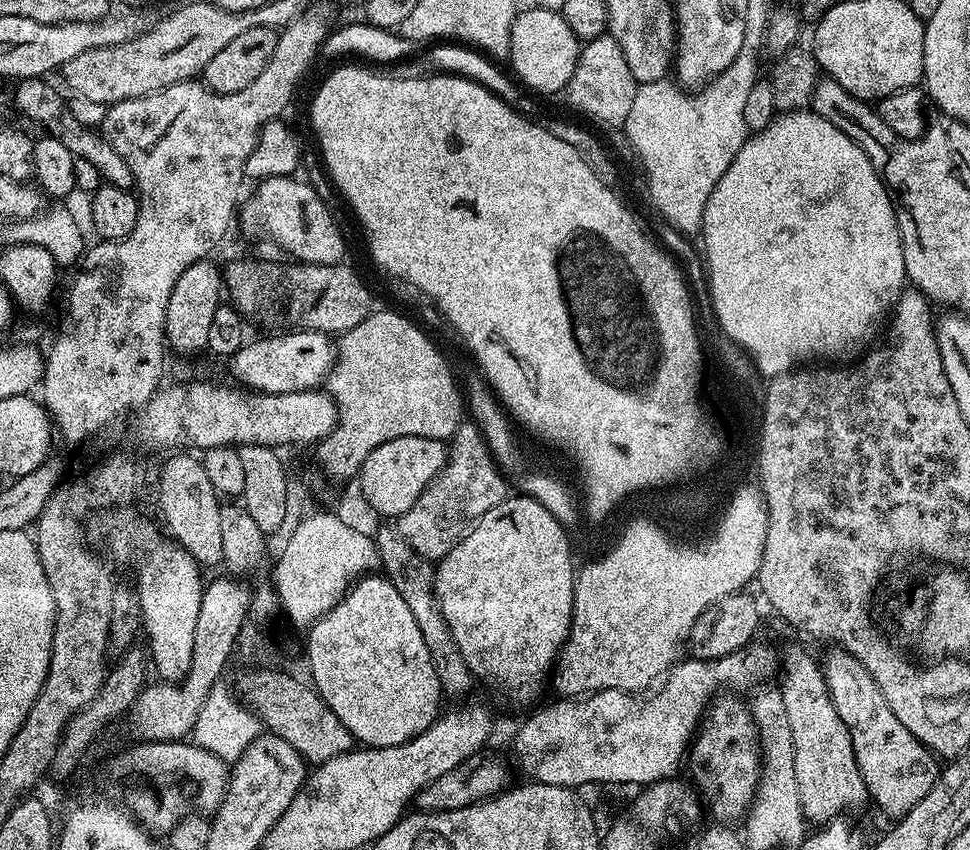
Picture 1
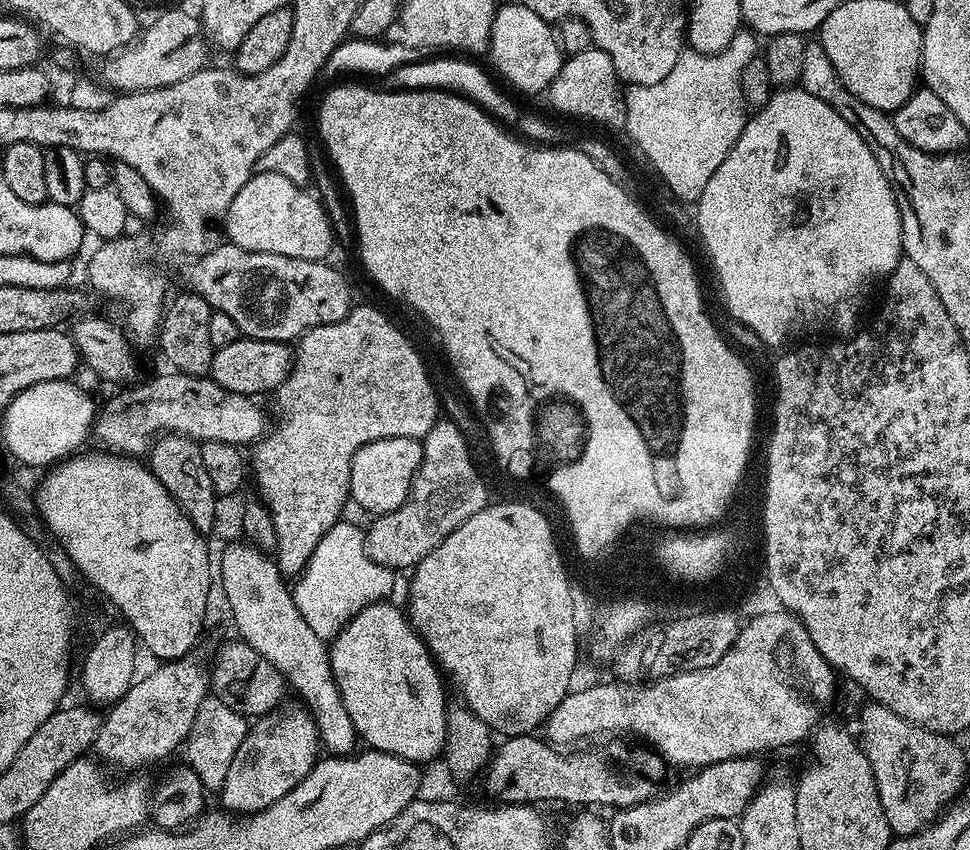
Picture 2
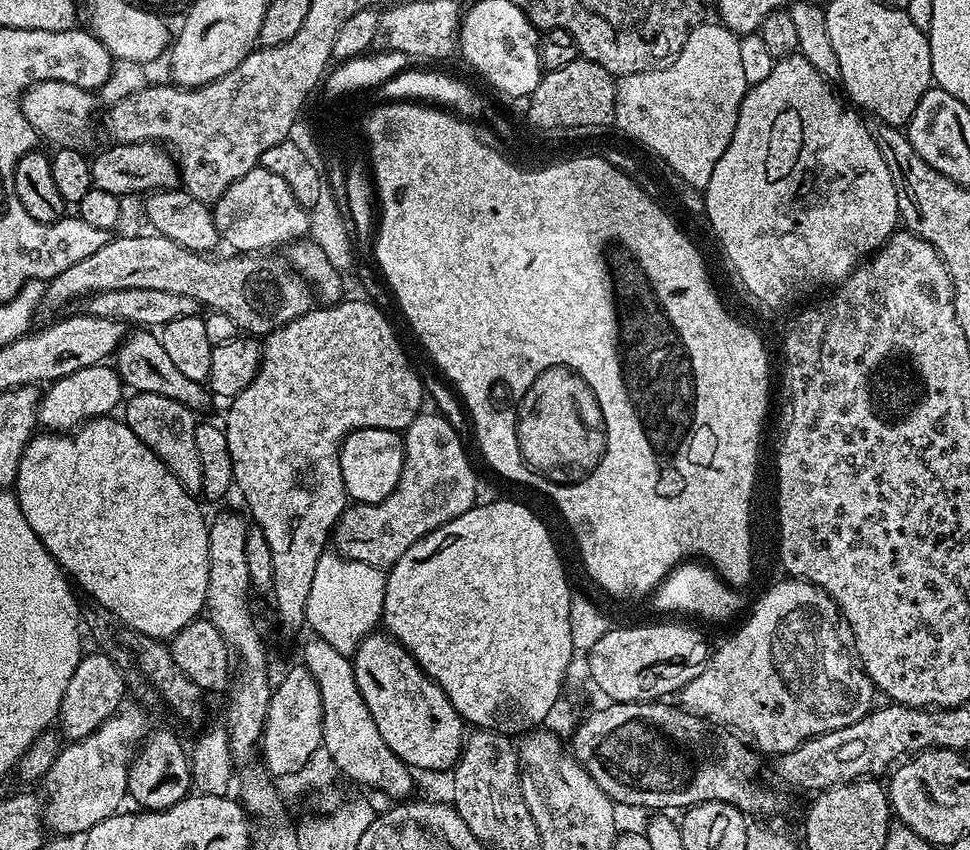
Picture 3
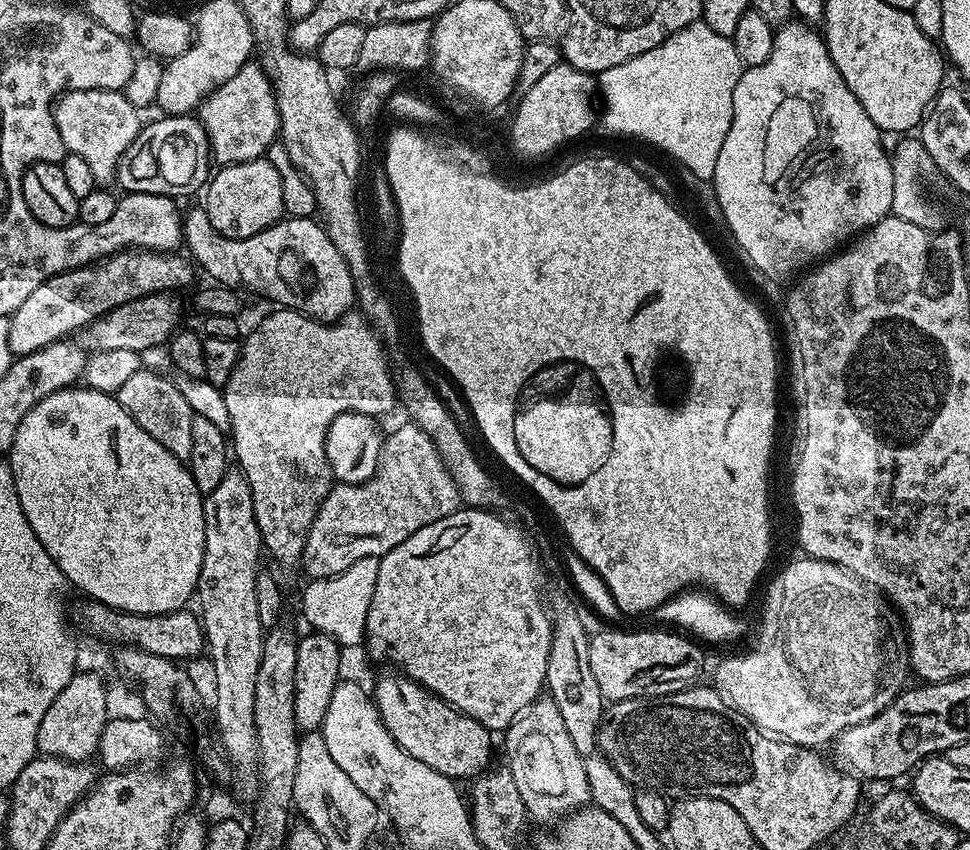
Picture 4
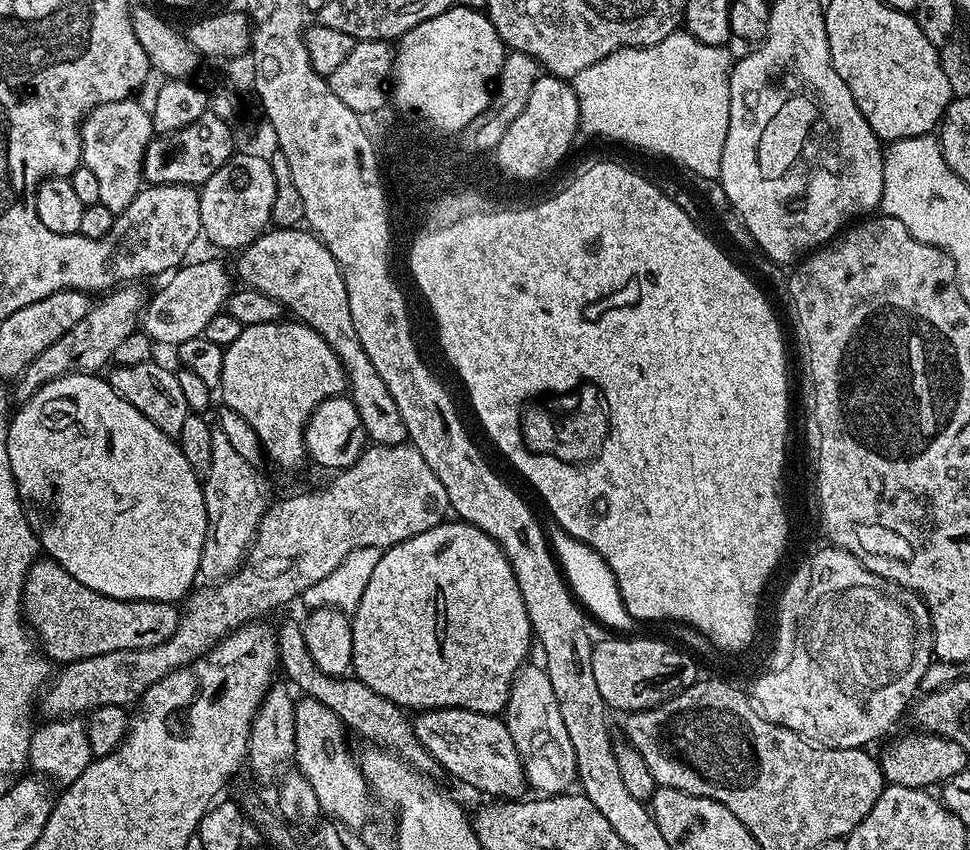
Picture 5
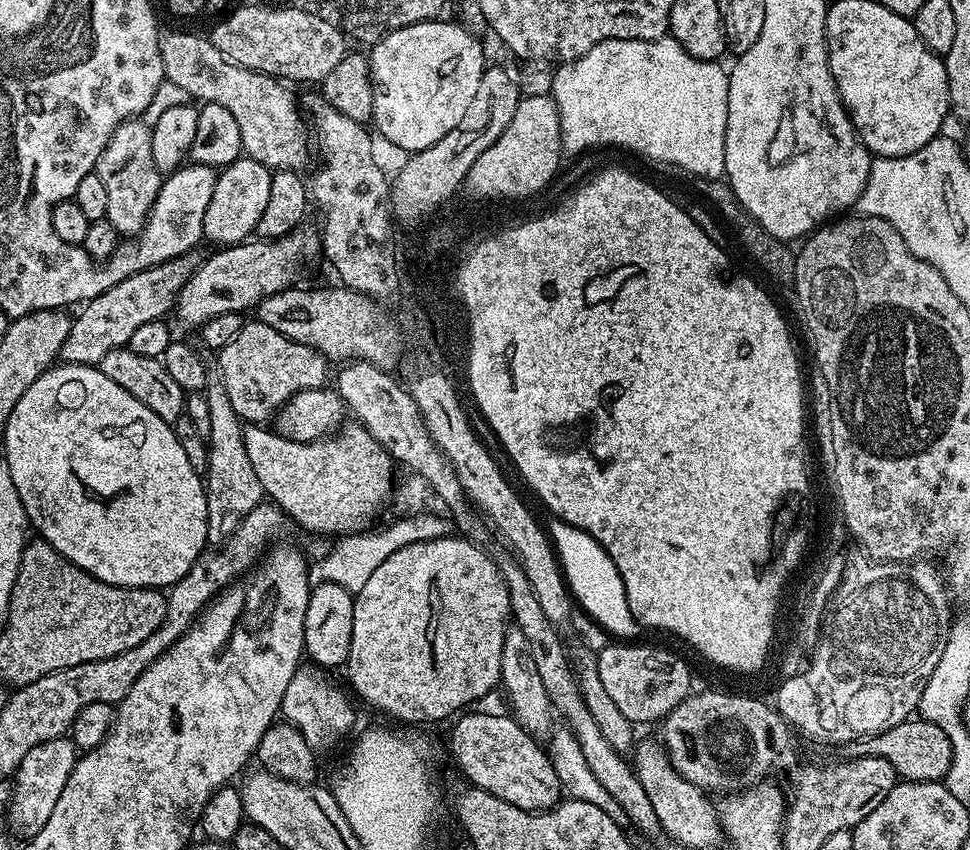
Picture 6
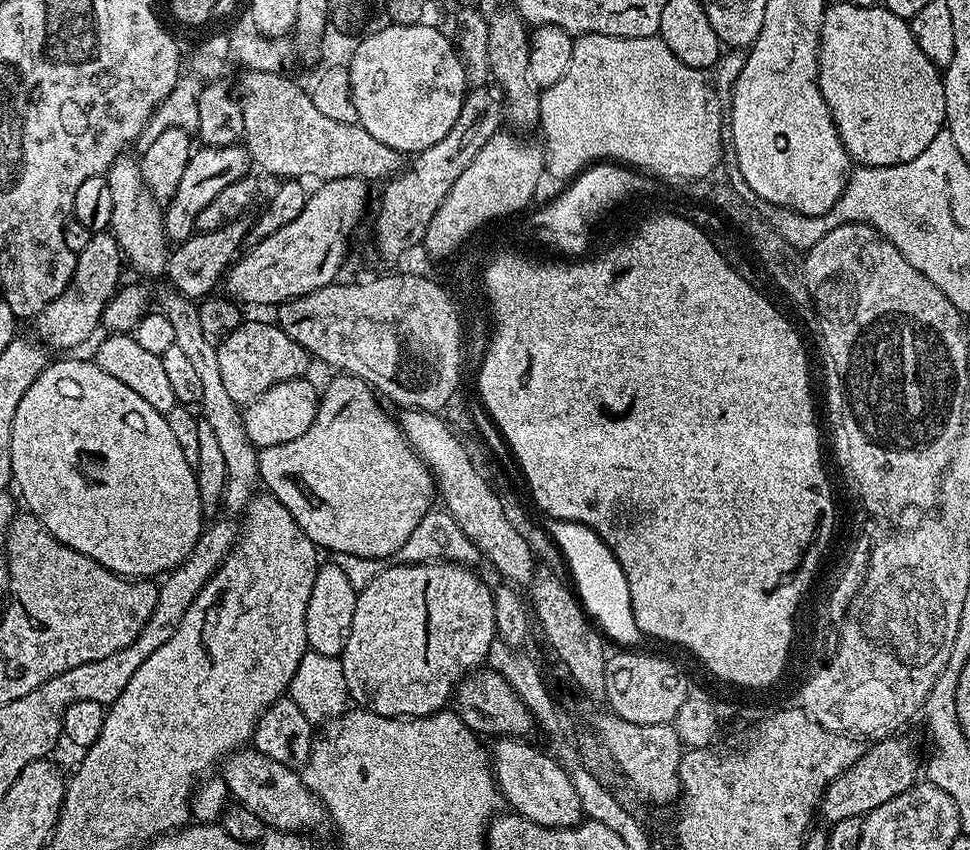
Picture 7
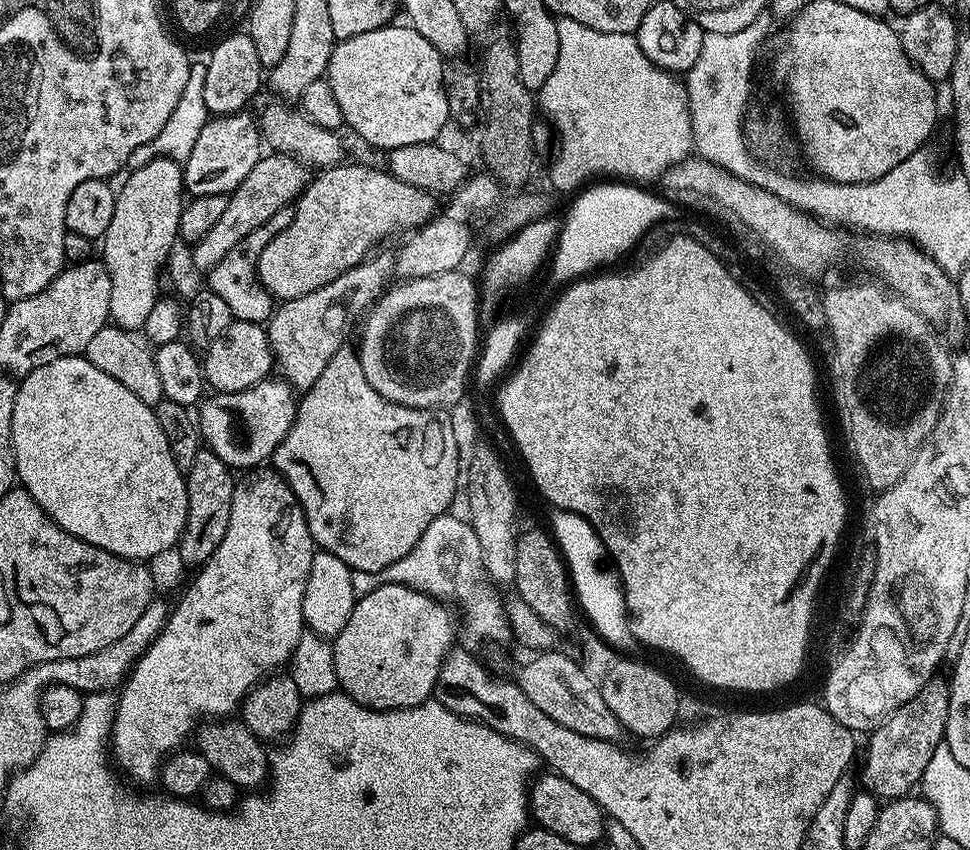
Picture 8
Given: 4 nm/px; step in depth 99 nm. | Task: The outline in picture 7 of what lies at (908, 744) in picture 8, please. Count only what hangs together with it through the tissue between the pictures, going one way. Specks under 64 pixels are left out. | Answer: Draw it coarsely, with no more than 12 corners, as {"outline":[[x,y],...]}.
{"outline":[[892,734],[865,747],[818,807],[863,818],[917,783],[916,752]]}

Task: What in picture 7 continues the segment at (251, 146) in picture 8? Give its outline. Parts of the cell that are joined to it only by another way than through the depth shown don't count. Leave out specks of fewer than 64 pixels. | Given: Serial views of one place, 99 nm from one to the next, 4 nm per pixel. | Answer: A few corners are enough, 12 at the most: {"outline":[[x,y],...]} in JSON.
{"outline":[[239,143],[197,147],[163,209],[165,237],[190,239],[202,209],[249,175]]}

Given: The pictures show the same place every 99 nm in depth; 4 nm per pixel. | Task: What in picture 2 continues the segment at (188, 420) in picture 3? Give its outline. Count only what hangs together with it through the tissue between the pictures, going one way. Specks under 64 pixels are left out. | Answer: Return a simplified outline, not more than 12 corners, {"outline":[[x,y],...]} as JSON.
{"outline":[[161,435],[146,464],[208,534],[218,497],[200,444]]}

